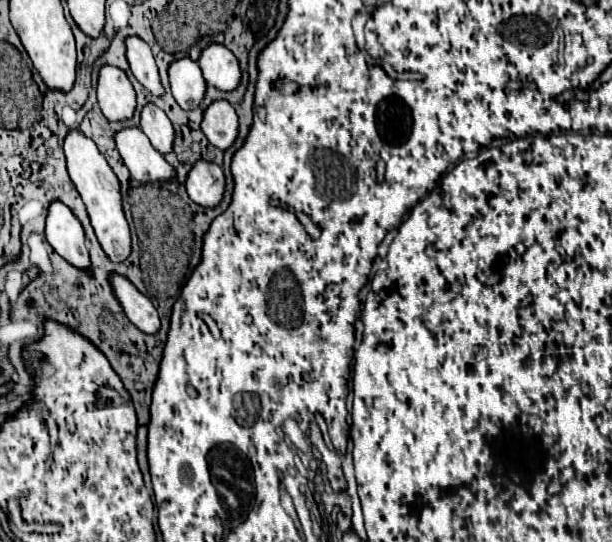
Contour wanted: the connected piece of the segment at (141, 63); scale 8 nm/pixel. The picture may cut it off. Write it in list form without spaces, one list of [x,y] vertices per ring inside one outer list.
[[[129,37],[127,41],[127,61],[131,65],[131,71],[135,75],[135,79],[155,97],[161,97],[165,93],[161,79],[159,79],[159,71],[153,59],[153,53],[149,49],[149,45],[139,39],[139,37]]]

